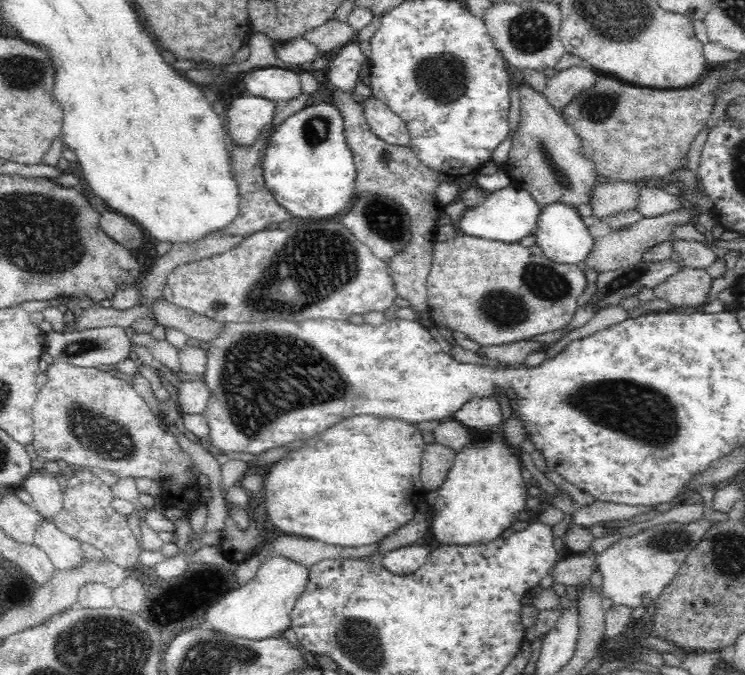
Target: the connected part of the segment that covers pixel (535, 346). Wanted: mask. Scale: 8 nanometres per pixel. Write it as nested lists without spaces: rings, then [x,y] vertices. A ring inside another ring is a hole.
[[[528,338],[498,346],[484,347],[479,354],[491,359],[497,359],[510,366],[520,366],[532,352],[542,351],[543,349],[542,342]]]

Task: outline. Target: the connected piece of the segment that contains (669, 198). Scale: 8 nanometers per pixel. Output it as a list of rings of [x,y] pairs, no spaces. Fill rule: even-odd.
[[[641,184],[639,190],[636,210],[642,217],[658,217],[684,210],[685,200],[669,194],[658,184]]]

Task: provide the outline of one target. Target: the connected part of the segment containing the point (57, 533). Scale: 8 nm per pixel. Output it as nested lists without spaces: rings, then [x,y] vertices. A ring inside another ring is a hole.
[[[43,516],[34,526],[33,542],[45,549],[55,568],[76,566],[83,556],[80,542],[62,532],[50,518]]]

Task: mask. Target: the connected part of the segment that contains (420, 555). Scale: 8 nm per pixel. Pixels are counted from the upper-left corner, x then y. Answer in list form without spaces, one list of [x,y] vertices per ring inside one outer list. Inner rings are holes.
[[[423,541],[414,544],[404,544],[398,548],[392,548],[379,557],[383,563],[394,571],[412,571],[422,566],[427,561],[430,548]]]

